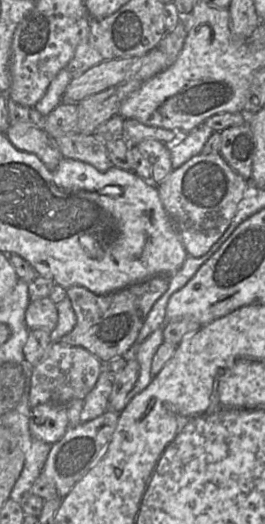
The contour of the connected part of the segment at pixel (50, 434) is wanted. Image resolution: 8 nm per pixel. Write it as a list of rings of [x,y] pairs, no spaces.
[[[40,404],[31,408],[29,430],[35,439],[53,445],[65,435],[68,428],[65,405]]]

